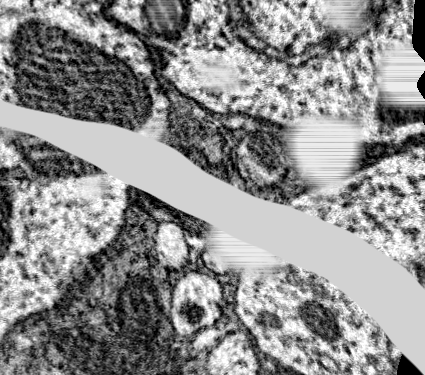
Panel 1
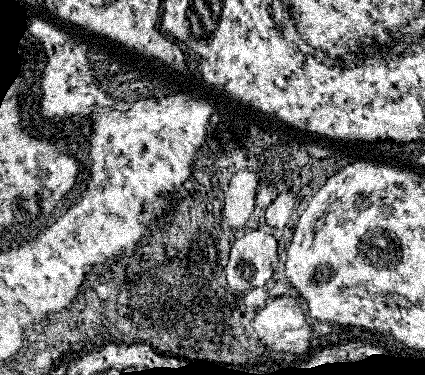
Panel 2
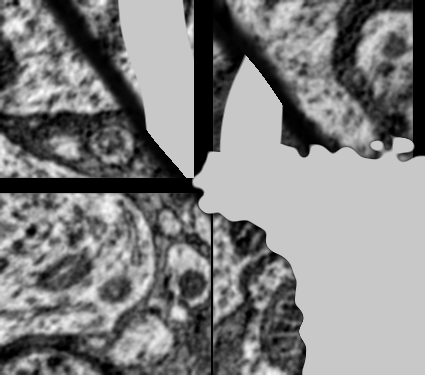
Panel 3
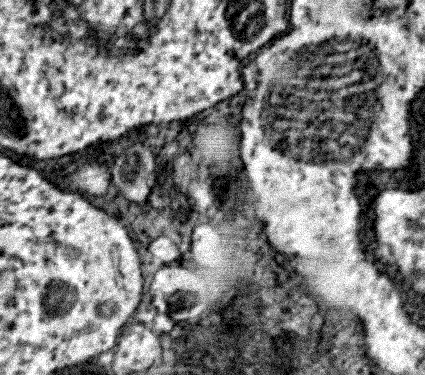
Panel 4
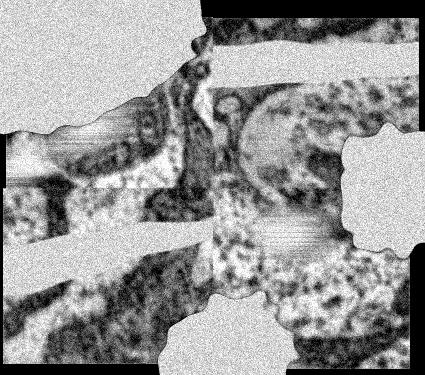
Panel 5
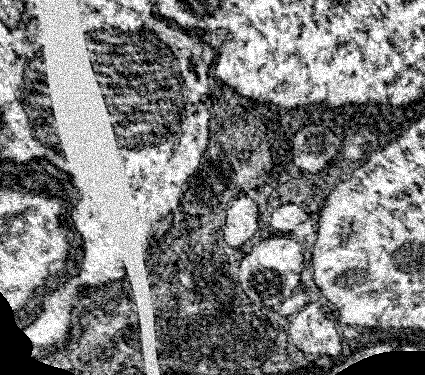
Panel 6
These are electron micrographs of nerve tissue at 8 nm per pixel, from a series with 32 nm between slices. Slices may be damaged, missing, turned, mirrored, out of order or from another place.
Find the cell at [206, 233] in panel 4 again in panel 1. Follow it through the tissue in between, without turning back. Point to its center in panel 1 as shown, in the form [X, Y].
[172, 245]

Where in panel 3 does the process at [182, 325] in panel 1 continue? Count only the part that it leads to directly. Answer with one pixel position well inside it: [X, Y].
[188, 274]

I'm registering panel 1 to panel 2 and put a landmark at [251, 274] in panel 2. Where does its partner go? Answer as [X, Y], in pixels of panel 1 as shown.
[199, 315]

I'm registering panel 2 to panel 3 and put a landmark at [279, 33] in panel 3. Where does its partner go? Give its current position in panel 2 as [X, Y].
[142, 126]

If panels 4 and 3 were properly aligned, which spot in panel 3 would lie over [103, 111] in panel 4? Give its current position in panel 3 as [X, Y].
[87, 83]

